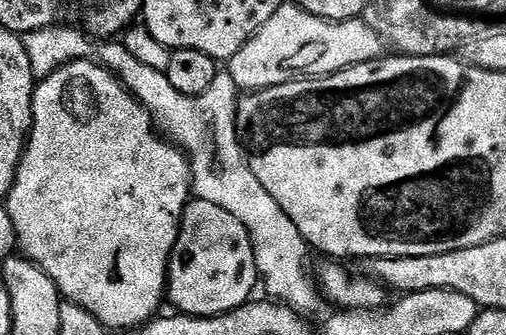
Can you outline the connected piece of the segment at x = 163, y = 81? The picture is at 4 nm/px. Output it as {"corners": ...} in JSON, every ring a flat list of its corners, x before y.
{"corners":[[57,24,47,26,38,32,26,32,23,34,26,56,30,56,30,68,32,69,33,79,43,80,51,76,58,68,62,68,71,62,83,62,91,60,100,63,100,65,111,70,127,90,132,91,133,96,148,109,148,115,156,123,157,131,173,146,179,146,188,157,188,163,192,165,192,194,202,200,210,200,210,204,218,204,218,208,226,208,242,228,248,230,248,235,254,248,254,260,256,261,256,272,262,286,268,289,267,297,269,299,282,302,292,310,308,312,316,305,321,305,322,295,318,289,317,283,308,279,308,254,310,247,308,241,300,235,294,220,282,212,282,207,274,201,274,196,262,188,262,183,248,163,246,147,240,141,236,131,236,103,238,101,238,89,234,80,227,72,218,72,214,76,214,84,206,88,198,96,186,96,178,92,170,84,167,73,155,71,154,68,146,68,142,60,134,60,130,52,126,52,123,41,120,40,93,40,83,29,75,30,72,26]]}

